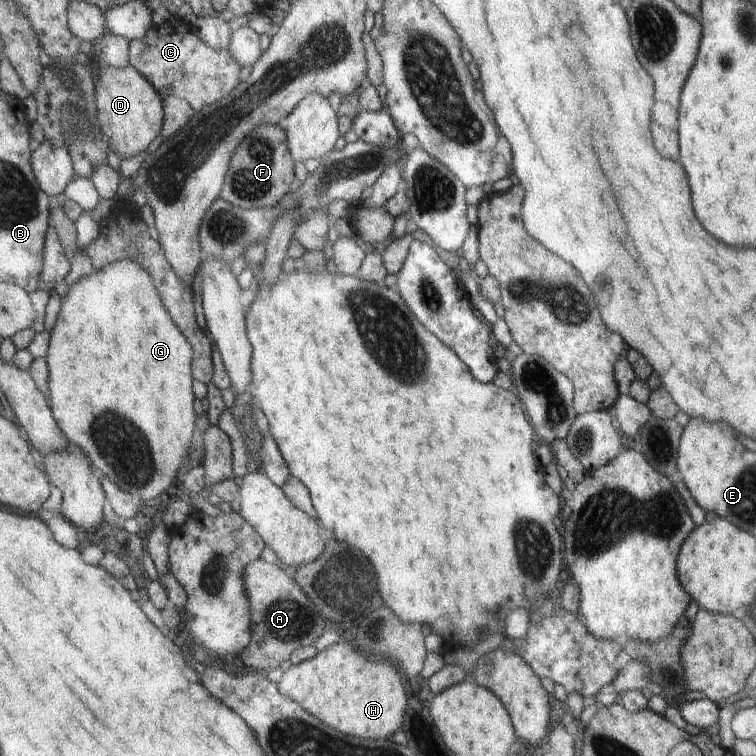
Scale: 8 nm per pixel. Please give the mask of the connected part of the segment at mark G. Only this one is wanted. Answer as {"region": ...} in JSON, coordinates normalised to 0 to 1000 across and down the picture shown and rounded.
{"region":[[[156,345],[131,358],[124,358],[118,366],[112,366],[93,380],[89,393],[83,397],[82,413],[67,444],[63,476],[67,487],[67,515],[70,544],[82,569],[97,587],[103,589],[131,630],[147,635],[156,646],[165,648],[185,660],[185,665],[198,659],[206,659],[214,653],[230,635],[235,619],[243,608],[243,595],[249,595],[254,571],[259,566],[259,548],[257,548],[257,521],[254,521],[254,495],[251,495],[251,479],[255,476],[255,460],[251,460],[249,450],[235,439],[235,434],[228,429],[225,418],[217,410],[217,402],[212,399],[212,388],[202,374],[201,366],[193,356],[175,345]]]}

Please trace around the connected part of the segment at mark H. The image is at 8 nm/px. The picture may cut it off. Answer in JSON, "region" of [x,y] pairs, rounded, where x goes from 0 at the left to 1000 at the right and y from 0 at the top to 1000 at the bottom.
{"region":[[[442,852],[421,862],[413,873],[386,881],[377,890],[366,890],[368,910],[376,921],[394,926],[399,937],[415,942],[450,968],[476,976],[513,976],[521,971],[534,950],[537,915],[529,892],[513,876],[487,876],[463,852]]]}

